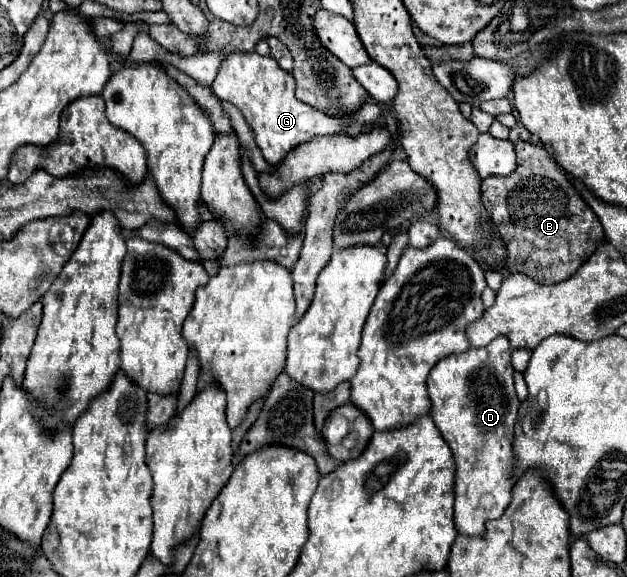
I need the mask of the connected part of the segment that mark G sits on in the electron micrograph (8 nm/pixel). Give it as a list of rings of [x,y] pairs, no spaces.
[[[256,52],[228,54],[218,68],[212,90],[220,100],[228,100],[242,110],[268,164],[278,164],[292,148],[310,140],[312,136],[338,134],[346,130],[350,122],[348,118],[338,120],[322,116],[314,108],[308,108],[306,104],[296,100],[292,74],[282,70],[270,56],[260,56]]]

